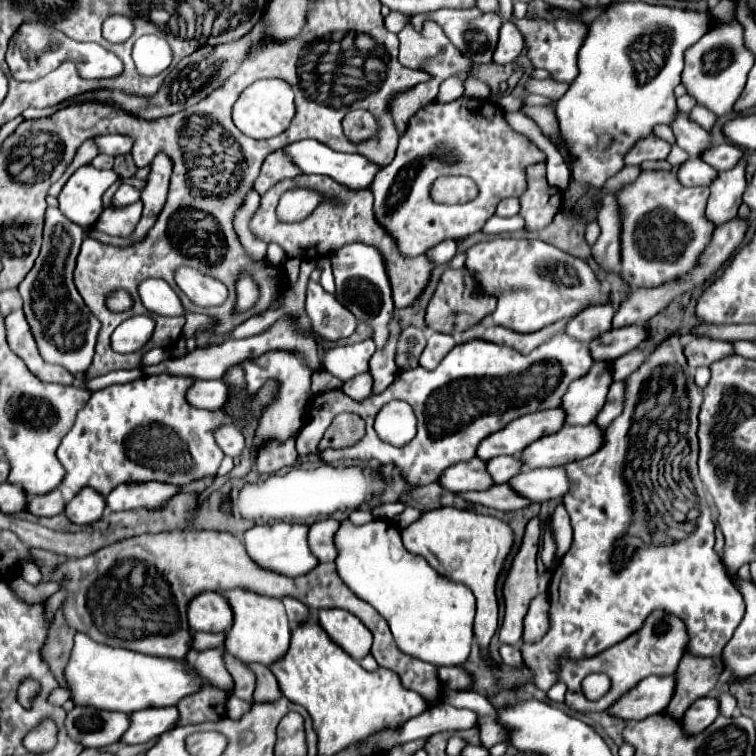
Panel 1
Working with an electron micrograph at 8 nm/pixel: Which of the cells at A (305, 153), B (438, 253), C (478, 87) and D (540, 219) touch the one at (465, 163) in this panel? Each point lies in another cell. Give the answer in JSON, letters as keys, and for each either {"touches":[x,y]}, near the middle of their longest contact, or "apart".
{"A":{"touches":[373,177]},"B":{"touches":[441,241]},"C":{"touches":[475,97]},"D":{"touches":[527,176]}}

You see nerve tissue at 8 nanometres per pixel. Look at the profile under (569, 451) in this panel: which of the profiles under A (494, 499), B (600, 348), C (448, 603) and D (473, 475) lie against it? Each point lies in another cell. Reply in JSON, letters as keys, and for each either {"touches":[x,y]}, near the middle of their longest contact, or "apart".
{"A":"apart","B":"apart","C":"apart","D":"apart"}

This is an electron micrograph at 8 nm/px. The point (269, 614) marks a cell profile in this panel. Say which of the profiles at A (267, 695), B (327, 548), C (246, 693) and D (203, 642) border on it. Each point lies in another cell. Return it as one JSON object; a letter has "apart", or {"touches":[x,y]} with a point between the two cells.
{"A":{"touches":[259,663]},"B":"apart","C":{"touches":[235,657]},"D":{"touches":[225,639]}}

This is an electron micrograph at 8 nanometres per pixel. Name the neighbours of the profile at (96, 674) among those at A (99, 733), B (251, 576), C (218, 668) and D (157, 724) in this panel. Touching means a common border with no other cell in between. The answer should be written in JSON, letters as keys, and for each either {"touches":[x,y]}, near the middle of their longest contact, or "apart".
{"A":{"touches":[103,709]},"B":{"touches":[128,649]},"C":{"touches":[198,671]},"D":{"touches":[152,707]}}

